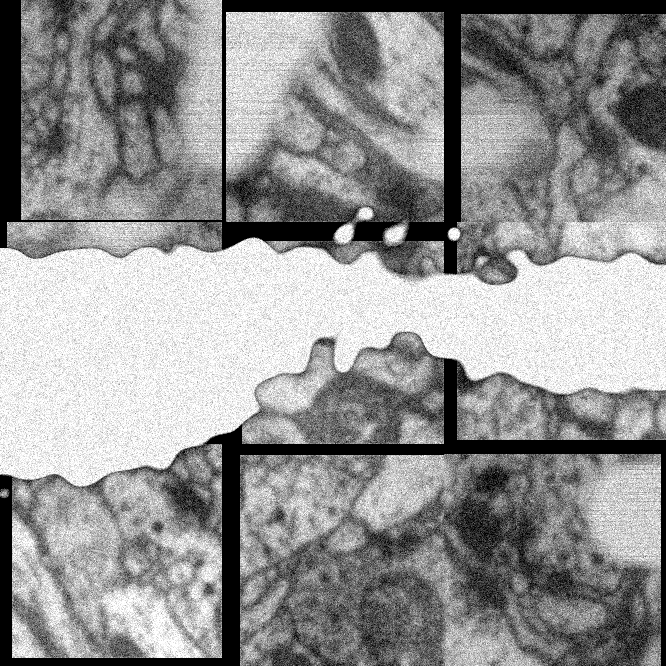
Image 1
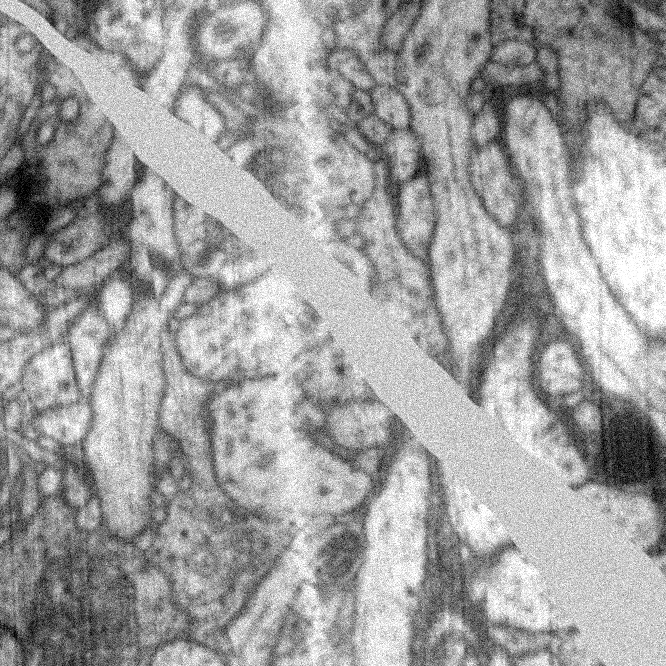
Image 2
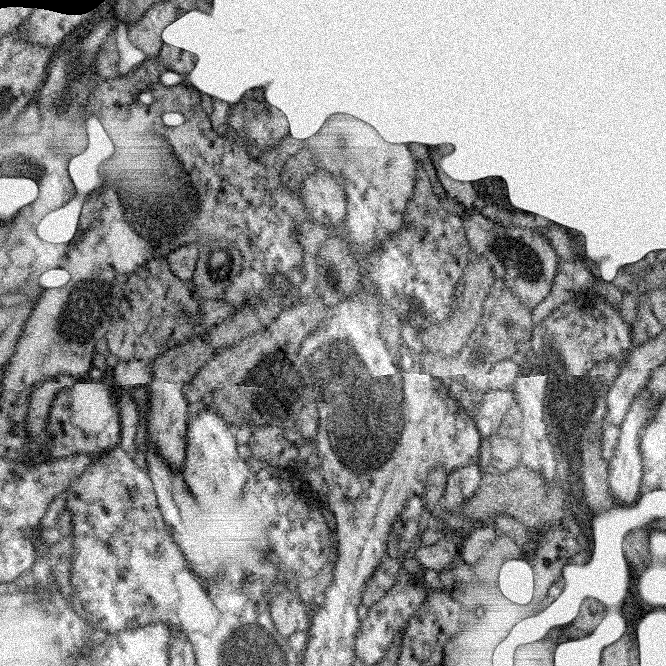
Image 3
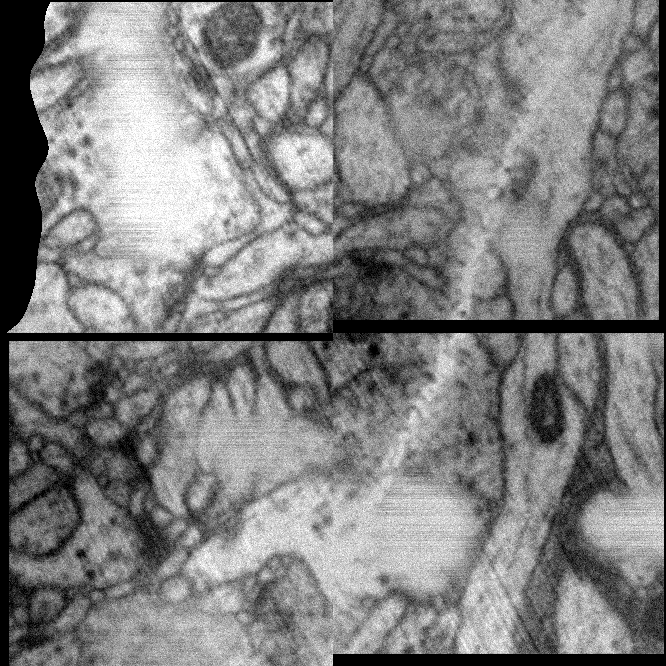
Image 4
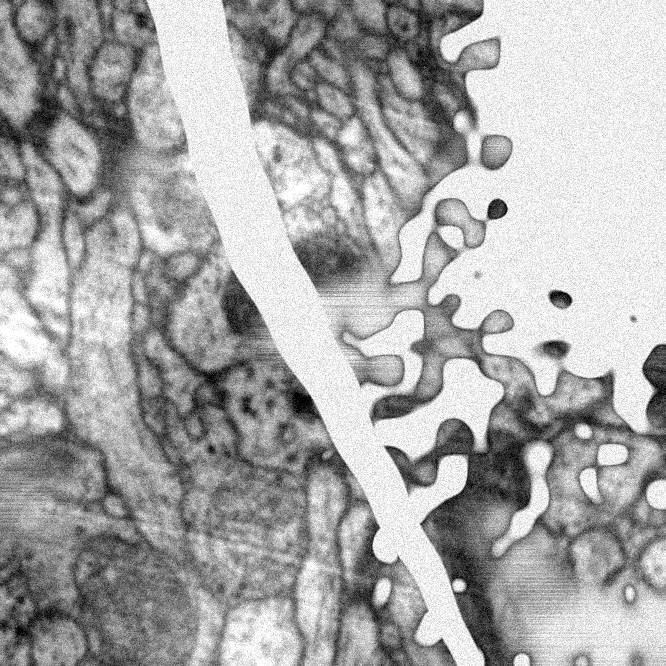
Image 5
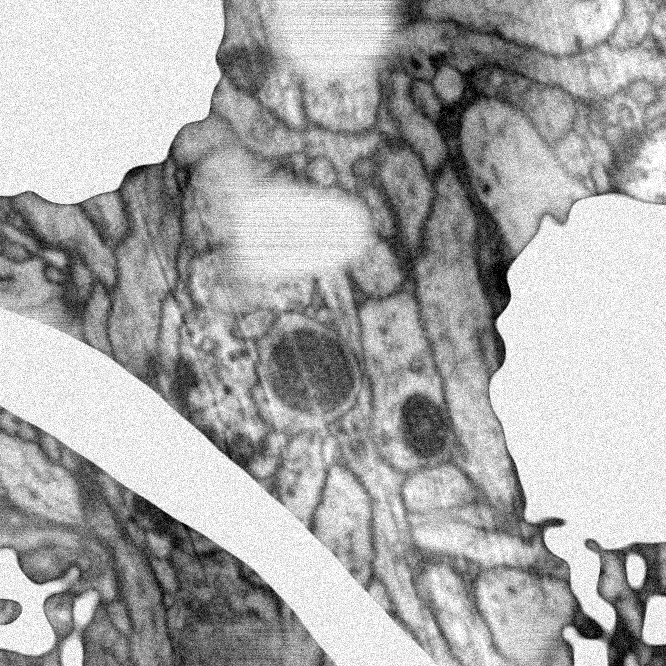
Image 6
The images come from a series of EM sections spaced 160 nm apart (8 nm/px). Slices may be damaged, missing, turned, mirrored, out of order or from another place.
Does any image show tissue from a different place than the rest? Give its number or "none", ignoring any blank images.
3

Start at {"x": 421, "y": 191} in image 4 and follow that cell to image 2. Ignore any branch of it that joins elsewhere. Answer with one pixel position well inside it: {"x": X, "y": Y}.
{"x": 347, "y": 64}

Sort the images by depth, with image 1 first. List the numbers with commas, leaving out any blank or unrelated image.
1, 4, 2, 5, 6

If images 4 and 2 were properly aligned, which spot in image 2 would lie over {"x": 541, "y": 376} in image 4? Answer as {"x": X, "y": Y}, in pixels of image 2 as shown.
{"x": 464, "y": 231}

